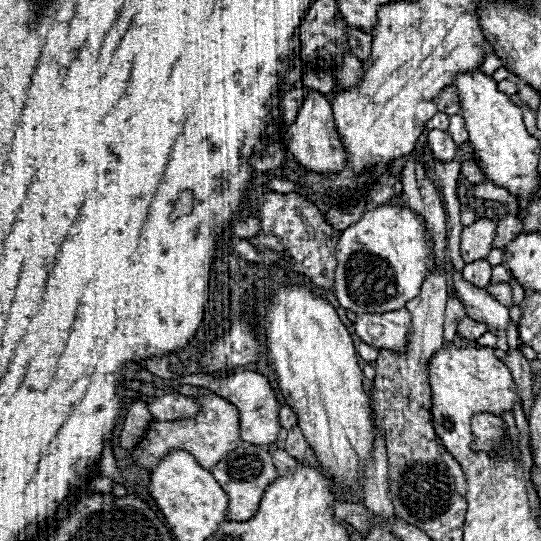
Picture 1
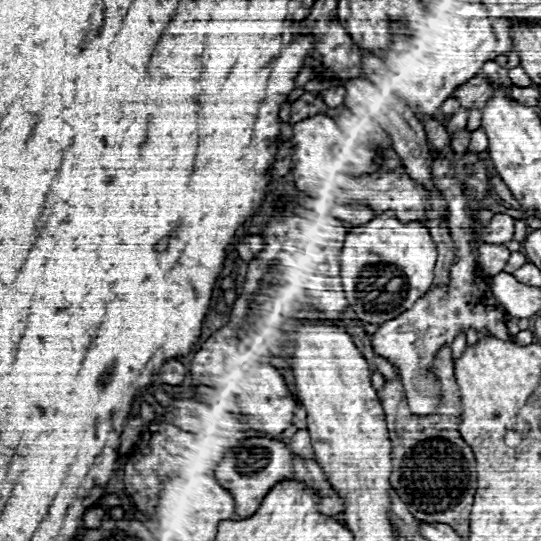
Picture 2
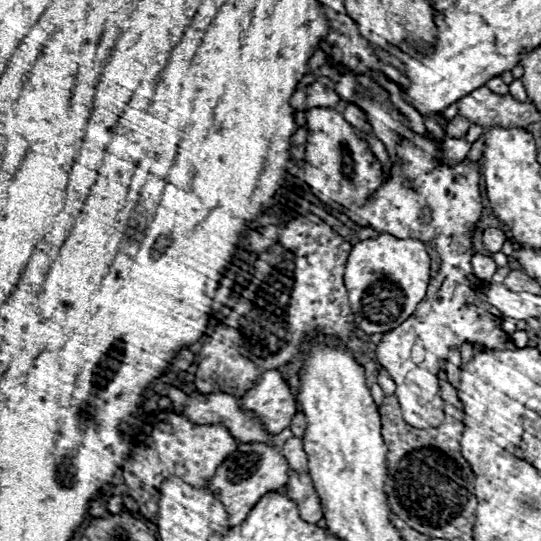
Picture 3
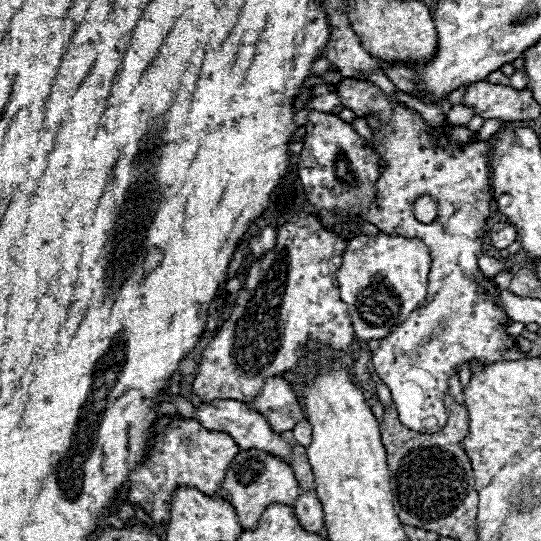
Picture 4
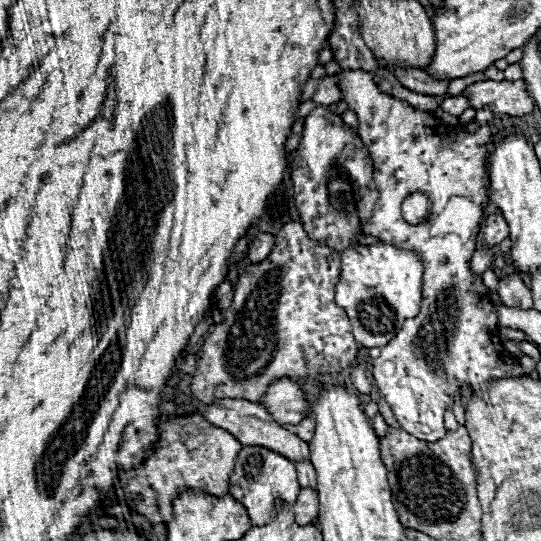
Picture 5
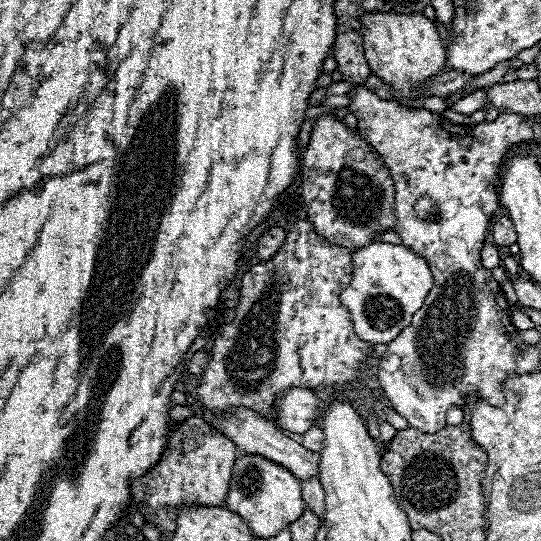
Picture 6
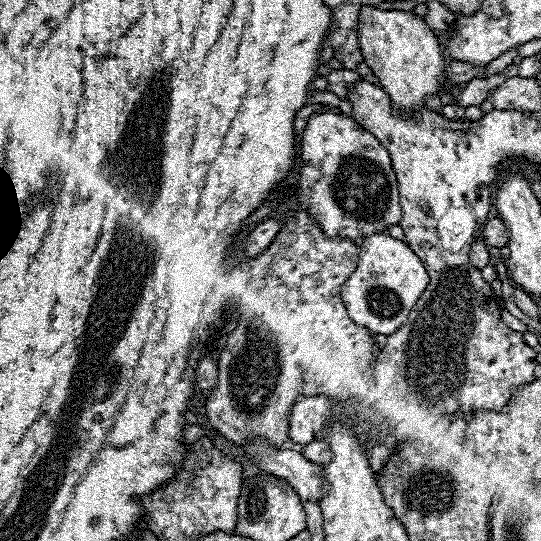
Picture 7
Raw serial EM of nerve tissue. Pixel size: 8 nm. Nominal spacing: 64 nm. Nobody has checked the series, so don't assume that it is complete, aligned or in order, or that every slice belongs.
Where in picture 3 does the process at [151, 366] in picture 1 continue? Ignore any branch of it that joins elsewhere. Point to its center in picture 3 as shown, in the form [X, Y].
[184, 360]

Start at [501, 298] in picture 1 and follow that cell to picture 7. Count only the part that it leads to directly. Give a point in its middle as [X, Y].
[526, 303]

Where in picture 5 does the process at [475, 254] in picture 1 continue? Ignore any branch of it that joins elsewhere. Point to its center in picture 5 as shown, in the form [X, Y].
[495, 230]

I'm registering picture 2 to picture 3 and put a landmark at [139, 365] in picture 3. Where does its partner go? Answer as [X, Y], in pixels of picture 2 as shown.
[135, 377]

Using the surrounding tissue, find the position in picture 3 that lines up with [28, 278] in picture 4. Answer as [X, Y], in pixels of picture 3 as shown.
[31, 279]

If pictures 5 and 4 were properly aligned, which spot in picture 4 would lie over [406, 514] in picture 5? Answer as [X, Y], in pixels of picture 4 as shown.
[408, 514]

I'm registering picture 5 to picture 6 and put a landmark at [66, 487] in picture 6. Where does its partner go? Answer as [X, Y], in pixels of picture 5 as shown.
[40, 484]

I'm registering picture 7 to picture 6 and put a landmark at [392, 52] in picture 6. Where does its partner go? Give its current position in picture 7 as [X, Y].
[386, 43]

